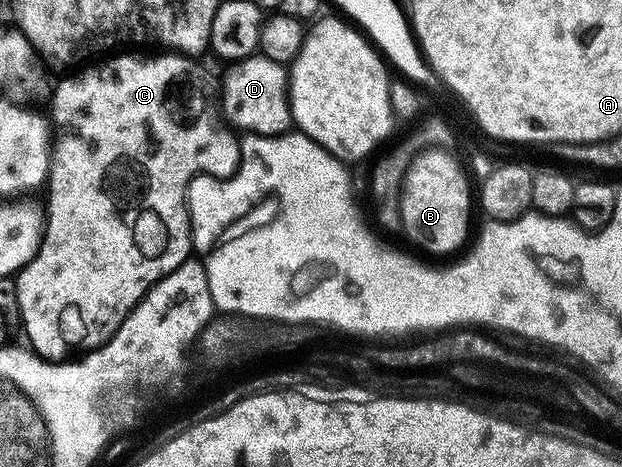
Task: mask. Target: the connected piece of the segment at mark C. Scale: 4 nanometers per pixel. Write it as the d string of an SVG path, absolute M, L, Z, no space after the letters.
M179 53L165 54L165 59L160 55L152 55L149 59L143 59L140 55L115 55L108 57L113 59L105 58L100 61L105 63L100 63L97 67L85 66L85 71L81 75L72 75L69 79L62 80L57 85L56 92L53 90L50 95L50 123L54 128L54 138L50 143L50 162L46 180L48 203L46 202L44 236L35 257L18 272L16 284L19 322L24 323L24 331L29 339L27 342L39 358L49 361L64 361L77 353L87 353L101 347L120 328L122 321L126 321L128 314L140 304L144 294L159 279L174 273L178 265L189 259L194 251L192 218L188 216L189 187L197 177L235 175L237 167L240 166L240 139L232 136L233 132L219 118L216 120L214 116L208 115L207 109L204 108L204 79L196 75L200 67L196 64L199 62L195 58Z

